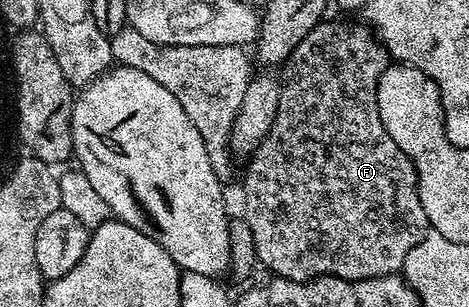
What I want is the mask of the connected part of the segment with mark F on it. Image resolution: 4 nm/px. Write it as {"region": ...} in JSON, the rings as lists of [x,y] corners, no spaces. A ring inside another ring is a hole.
{"region":[[[321,21],[317,27],[310,29],[306,37],[293,49],[284,60],[279,72],[280,96],[278,97],[278,113],[274,113],[274,125],[270,125],[270,133],[261,141],[260,148],[247,160],[248,172],[244,175],[244,211],[242,218],[250,225],[250,233],[254,236],[256,261],[261,268],[269,267],[273,276],[281,279],[292,279],[301,283],[307,279],[316,279],[320,275],[329,275],[339,279],[369,279],[382,275],[395,275],[406,261],[406,253],[414,249],[424,240],[430,228],[426,209],[422,209],[422,201],[418,193],[416,170],[411,161],[394,145],[394,137],[386,133],[382,125],[382,117],[378,117],[378,101],[376,90],[385,67],[389,66],[390,56],[384,50],[379,39],[371,30],[363,31],[360,27],[351,27],[348,23],[328,23]]]}

